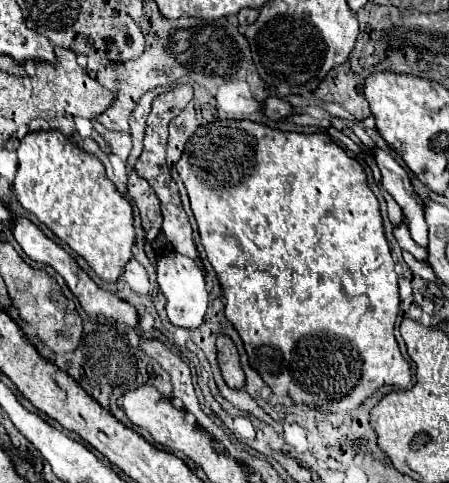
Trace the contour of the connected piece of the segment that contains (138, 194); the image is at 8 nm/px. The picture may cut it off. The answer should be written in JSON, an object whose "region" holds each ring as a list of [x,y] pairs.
{"region":[[[131,172],[129,182],[127,182],[127,190],[129,190],[129,198],[135,202],[135,206],[139,208],[141,214],[141,222],[143,222],[143,230],[147,234],[147,240],[153,242],[155,236],[161,230],[161,212],[159,212],[159,200],[155,196],[155,192],[149,188],[147,180],[139,178],[135,172]]]}

